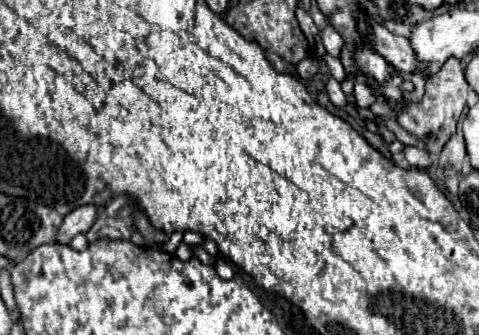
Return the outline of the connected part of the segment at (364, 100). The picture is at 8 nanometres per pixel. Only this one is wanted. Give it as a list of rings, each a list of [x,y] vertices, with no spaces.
[[[355,81],[353,95],[355,95],[355,99],[357,99],[357,105],[359,105],[359,107],[369,107],[369,105],[375,101],[373,91],[371,91],[365,83],[357,83],[357,81]]]

